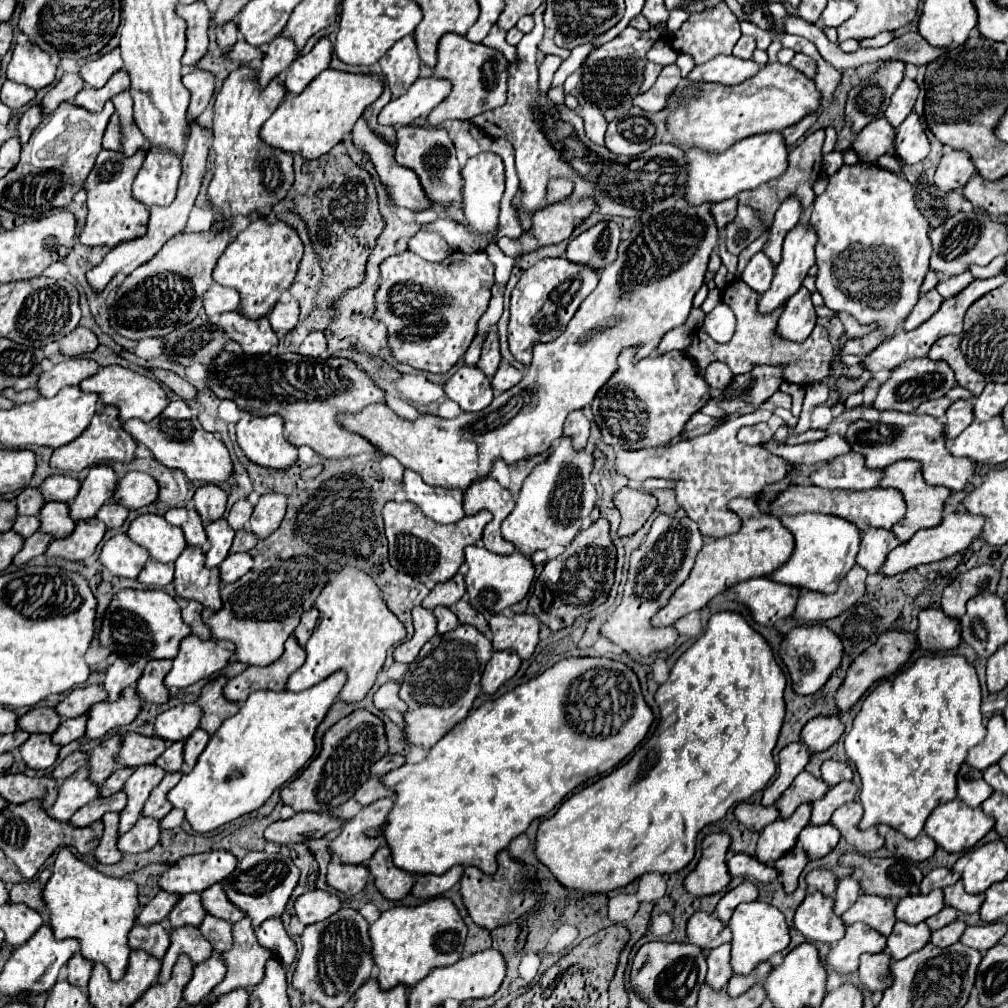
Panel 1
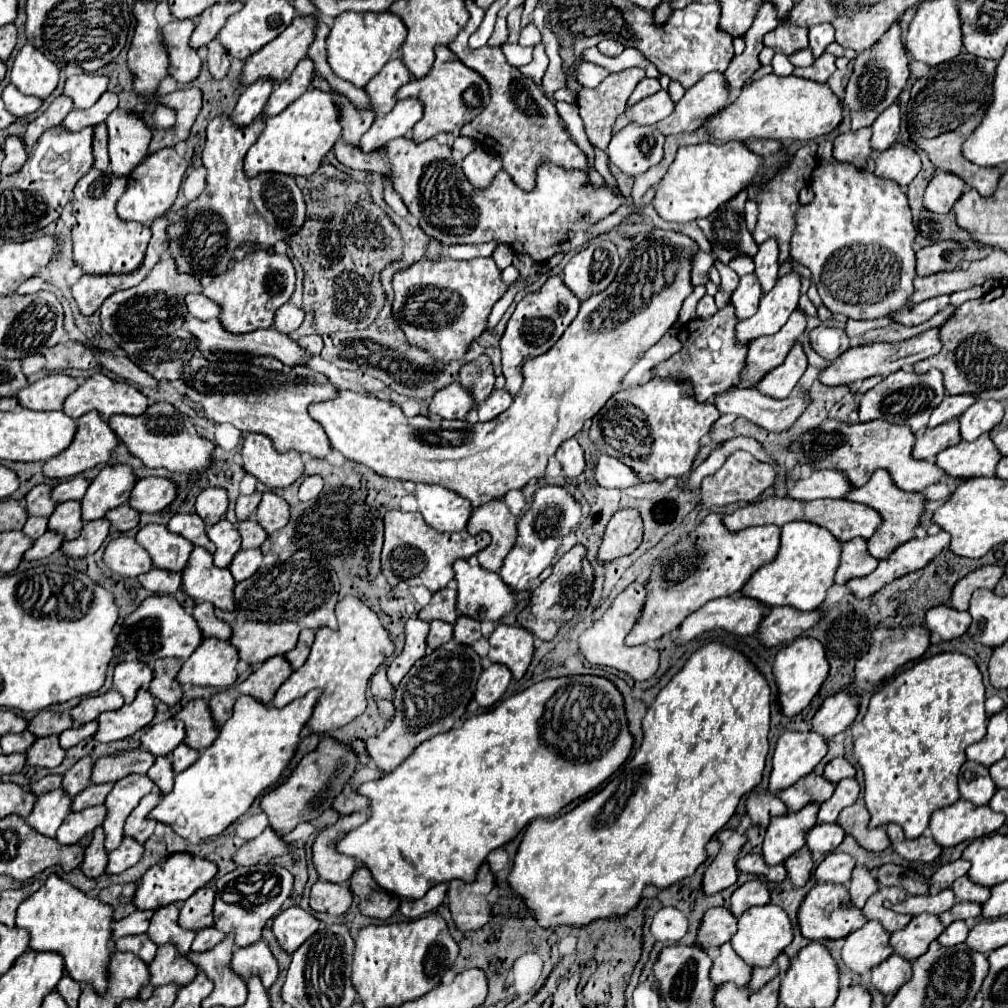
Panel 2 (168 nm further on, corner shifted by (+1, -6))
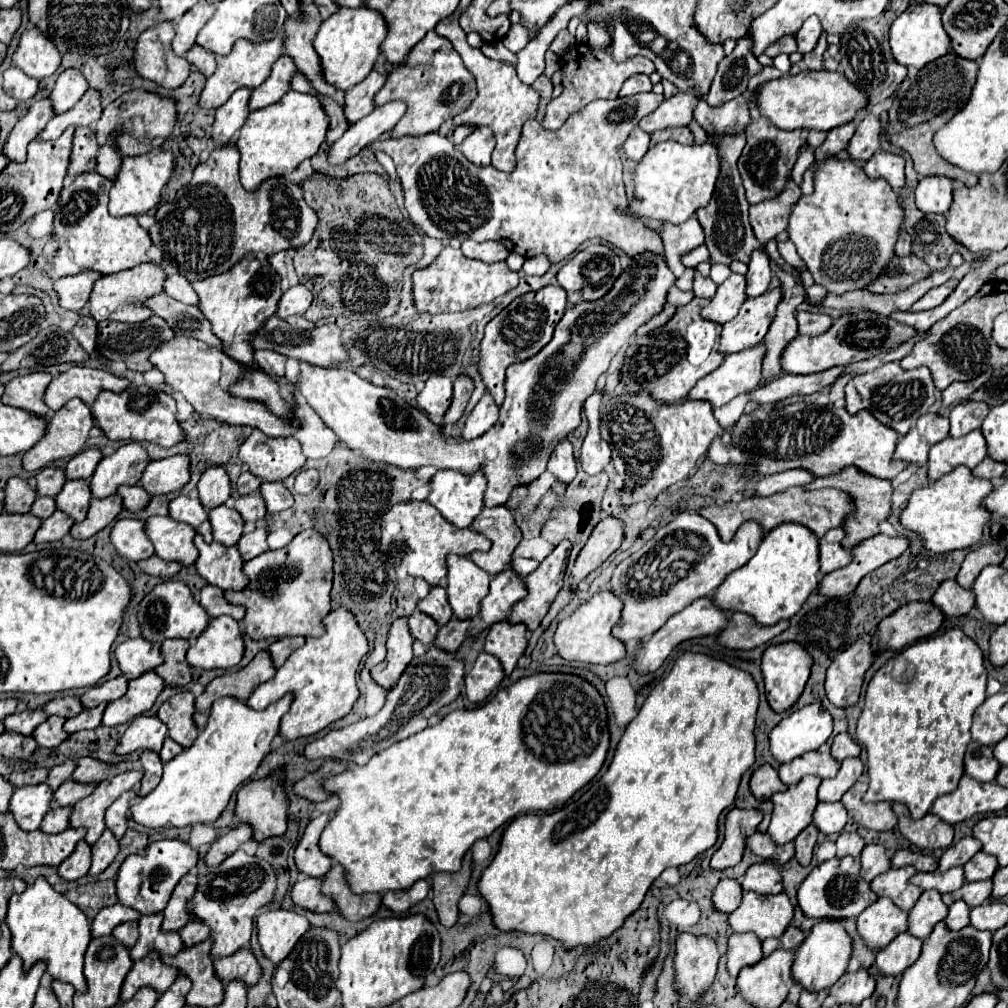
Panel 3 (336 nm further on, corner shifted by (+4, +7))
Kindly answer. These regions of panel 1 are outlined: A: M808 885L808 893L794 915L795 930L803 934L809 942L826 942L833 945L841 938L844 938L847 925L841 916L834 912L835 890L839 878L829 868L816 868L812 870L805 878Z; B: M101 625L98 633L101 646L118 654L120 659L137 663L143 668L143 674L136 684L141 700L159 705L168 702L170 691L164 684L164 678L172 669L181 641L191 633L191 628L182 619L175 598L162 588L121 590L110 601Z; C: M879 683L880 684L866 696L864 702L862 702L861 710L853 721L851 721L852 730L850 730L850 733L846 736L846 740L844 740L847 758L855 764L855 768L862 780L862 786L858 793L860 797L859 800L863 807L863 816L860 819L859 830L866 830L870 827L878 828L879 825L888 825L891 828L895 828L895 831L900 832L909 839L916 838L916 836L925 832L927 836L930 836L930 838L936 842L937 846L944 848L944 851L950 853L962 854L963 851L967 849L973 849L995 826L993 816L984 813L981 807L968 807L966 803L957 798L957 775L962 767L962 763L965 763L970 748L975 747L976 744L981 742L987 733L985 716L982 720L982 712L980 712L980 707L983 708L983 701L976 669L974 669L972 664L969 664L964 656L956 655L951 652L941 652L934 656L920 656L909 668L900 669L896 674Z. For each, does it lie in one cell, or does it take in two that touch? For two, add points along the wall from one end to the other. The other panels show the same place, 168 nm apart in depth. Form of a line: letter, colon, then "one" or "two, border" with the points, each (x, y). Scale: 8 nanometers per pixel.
A: two, border (808, 892), (816, 890), (825, 895), (834, 895)
B: two, border (172, 659), (152, 659), (144, 669)
C: two, border (956, 797), (941, 803), (925, 819), (923, 831)

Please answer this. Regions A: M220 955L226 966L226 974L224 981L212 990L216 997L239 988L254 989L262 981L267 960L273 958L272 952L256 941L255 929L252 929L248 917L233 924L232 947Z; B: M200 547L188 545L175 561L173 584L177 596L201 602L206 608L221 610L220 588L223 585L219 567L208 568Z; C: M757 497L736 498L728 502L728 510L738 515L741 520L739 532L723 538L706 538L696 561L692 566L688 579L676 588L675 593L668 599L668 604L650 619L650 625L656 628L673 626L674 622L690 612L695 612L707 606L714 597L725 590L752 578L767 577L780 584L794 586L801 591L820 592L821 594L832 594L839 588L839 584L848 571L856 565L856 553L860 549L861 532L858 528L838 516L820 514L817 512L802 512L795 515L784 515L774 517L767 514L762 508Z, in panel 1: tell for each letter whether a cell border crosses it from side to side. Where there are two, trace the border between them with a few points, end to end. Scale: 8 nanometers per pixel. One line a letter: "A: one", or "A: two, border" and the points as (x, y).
A: one
B: one
C: two, border (780, 517), (780, 522), (793, 537), (793, 548), (787, 559), (766, 576)

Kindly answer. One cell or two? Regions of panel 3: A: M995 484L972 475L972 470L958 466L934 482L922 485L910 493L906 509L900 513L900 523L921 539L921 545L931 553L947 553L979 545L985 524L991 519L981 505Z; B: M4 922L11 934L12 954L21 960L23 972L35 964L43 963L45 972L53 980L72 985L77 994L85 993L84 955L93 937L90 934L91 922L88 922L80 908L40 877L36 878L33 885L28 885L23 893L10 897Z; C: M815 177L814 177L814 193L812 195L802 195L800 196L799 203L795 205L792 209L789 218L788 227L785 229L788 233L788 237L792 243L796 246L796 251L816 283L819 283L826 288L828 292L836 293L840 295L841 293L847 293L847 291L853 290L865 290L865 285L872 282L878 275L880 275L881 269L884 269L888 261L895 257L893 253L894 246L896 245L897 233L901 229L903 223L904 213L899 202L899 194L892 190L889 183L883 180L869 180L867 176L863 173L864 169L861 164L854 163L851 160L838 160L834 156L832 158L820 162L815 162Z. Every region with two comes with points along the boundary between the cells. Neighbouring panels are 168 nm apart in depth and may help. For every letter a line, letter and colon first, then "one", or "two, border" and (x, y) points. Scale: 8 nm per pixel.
A: one
B: one
C: one

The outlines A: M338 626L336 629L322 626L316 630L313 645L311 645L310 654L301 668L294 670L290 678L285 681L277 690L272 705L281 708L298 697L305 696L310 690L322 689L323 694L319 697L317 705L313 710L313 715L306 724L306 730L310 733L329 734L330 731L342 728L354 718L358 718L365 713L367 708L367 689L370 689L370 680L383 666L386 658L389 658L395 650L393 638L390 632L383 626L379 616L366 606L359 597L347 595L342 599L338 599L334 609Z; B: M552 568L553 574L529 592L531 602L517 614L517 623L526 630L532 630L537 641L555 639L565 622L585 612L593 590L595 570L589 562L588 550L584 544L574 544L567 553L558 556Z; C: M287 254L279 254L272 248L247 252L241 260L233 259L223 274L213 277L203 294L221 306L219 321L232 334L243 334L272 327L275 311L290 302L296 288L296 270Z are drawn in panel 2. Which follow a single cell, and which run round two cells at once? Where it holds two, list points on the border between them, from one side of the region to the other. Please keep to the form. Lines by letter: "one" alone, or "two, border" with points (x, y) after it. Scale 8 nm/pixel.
A: one
B: one
C: one

